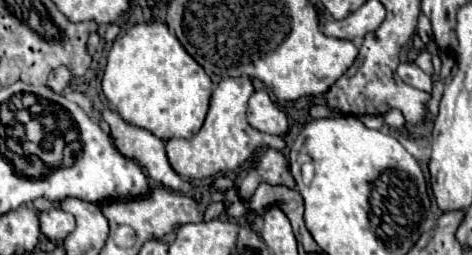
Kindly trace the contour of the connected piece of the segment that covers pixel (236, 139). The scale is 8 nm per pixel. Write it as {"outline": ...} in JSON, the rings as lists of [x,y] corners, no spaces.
{"outline":[[[249,76],[223,78],[217,84],[217,88],[211,94],[211,106],[201,130],[189,140],[171,138],[167,142],[167,158],[179,176],[189,180],[209,178],[219,172],[235,170],[255,152],[255,148],[270,147],[276,150],[285,148],[285,142],[280,136],[261,134],[259,130],[253,130],[247,124],[247,100],[253,92],[255,88]]]}

